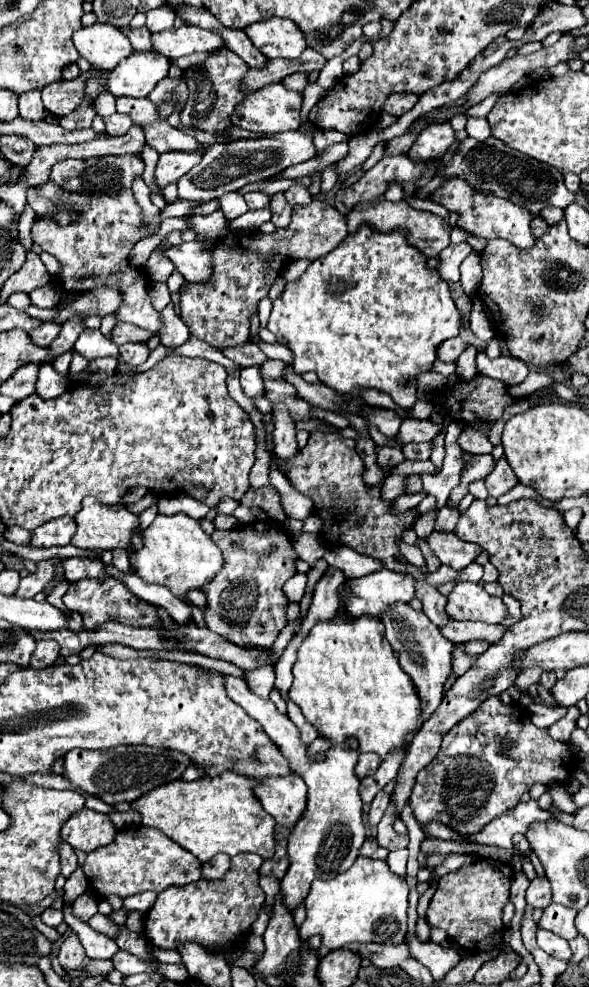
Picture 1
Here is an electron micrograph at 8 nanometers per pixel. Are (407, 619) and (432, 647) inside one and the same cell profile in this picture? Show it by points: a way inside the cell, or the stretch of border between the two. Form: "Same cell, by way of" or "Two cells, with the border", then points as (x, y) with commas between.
Same cell, by way of (417, 631)

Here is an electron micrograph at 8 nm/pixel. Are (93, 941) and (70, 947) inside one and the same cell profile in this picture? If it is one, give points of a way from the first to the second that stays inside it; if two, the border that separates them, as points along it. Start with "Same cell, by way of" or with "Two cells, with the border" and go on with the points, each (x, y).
Two cells, with the border (70, 930), (75, 931), (77, 933), (77, 936), (79, 937), (79, 940), (81, 941), (83, 948), (85, 949), (88, 959)

